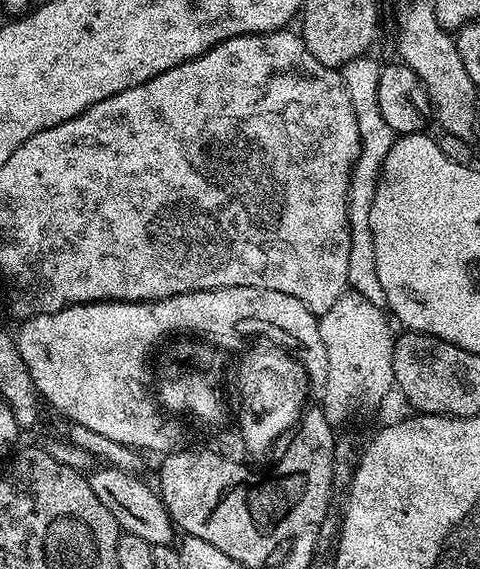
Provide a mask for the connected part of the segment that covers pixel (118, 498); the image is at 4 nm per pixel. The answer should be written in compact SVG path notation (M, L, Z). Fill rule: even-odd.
M98 468L102 469L96 470L92 475L90 473L88 477L92 492L95 493L96 499L100 499L100 503L104 503L104 507L108 507L108 511L112 511L119 530L140 535L140 539L144 539L152 546L173 546L176 541L176 536L174 537L176 526L161 499L159 490L153 484L145 485L140 478L134 477L138 475L125 469Z

